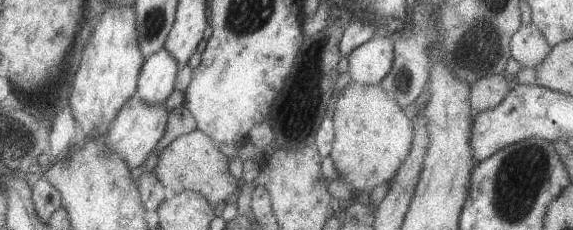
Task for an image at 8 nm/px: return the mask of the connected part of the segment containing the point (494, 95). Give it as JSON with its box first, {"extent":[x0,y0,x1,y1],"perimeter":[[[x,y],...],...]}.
{"extent":[470,74,512,113],"perimeter":[[[494,74],[478,79],[470,84],[470,101],[475,113],[494,109],[508,95],[512,88],[512,82],[507,76]]]}

